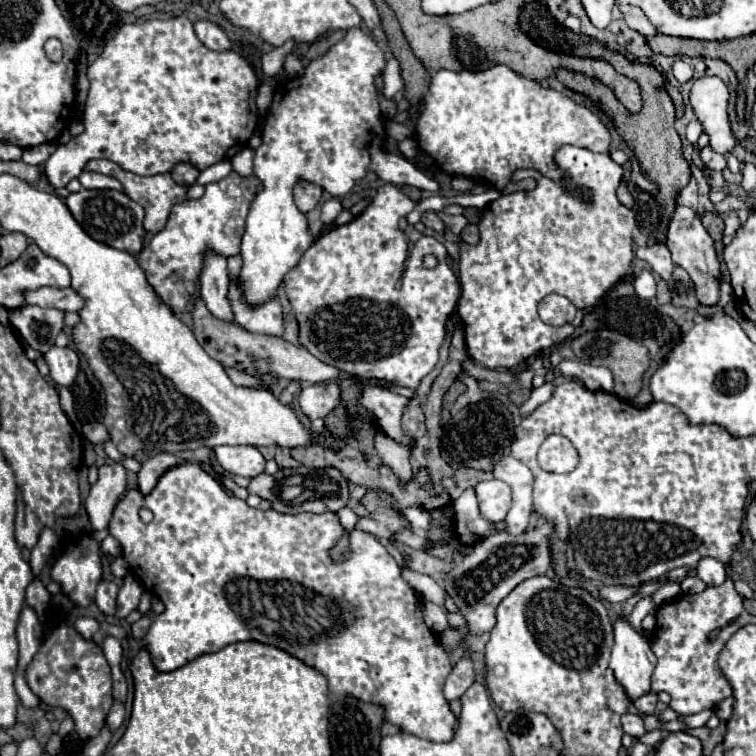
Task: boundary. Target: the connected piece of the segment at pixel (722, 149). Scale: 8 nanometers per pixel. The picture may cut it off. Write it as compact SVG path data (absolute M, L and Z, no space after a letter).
M700 77L690 91L690 103L704 131L710 135L710 147L718 153L732 153L736 137L728 119L728 85L720 77Z

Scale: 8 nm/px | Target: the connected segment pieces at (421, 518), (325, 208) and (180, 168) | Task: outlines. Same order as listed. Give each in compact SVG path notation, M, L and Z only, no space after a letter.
M400 509L402 515L410 521L414 529L424 529L428 531L432 527L432 515L426 509Z
M328 199L324 205L322 205L322 221L326 225L332 225L338 217L338 213L342 211L342 205L338 199Z
M180 163L172 169L172 179L180 185L194 185L198 175L200 175L200 171L188 163Z

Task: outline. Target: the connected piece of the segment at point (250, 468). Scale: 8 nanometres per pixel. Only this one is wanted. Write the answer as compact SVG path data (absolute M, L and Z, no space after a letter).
M220 445L220 447L214 447L214 453L218 463L226 471L242 477L256 477L264 471L264 465L266 465L266 459L256 447Z

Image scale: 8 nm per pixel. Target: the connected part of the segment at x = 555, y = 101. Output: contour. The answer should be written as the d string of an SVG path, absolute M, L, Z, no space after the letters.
M496 65L484 71L432 71L430 89L424 97L422 111L416 117L416 135L420 149L426 151L443 171L470 179L486 179L496 189L502 189L516 169L534 169L560 183L564 173L552 163L552 155L556 155L560 147L576 145L588 147L590 151L608 151L612 143L610 127L598 111L572 101L540 81L512 71L508 65Z

